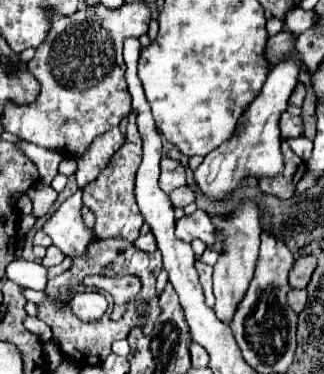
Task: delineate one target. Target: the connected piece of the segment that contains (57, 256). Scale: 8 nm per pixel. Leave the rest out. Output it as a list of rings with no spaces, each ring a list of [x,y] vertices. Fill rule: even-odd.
[[[52,245],[52,247],[48,247],[48,249],[46,249],[46,257],[44,257],[44,261],[42,261],[42,263],[44,263],[46,267],[54,267],[54,265],[62,263],[62,261],[64,261],[64,257],[66,257],[66,255],[64,255],[58,247],[54,247],[54,245]]]

